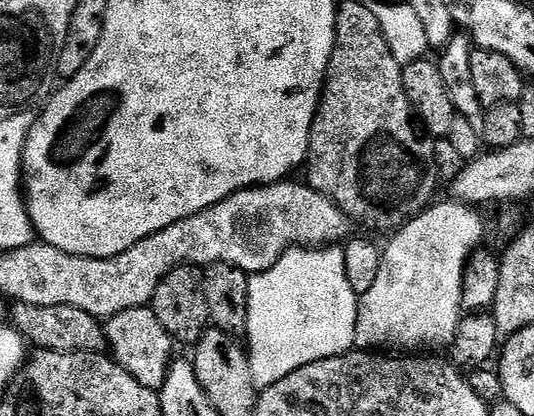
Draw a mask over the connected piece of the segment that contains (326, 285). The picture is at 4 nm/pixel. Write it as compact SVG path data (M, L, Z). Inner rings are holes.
M292 247L273 267L269 267L263 273L256 273L251 277L249 283L249 295L247 296L247 336L246 344L249 346L249 356L251 359L251 374L255 379L255 384L260 390L270 387L281 379L285 379L293 371L305 367L314 361L336 357L342 353L352 352L356 348L355 328L357 327L357 315L359 314L359 298L355 294L353 287L350 286L349 279L346 277L345 255L344 250L339 247Z

